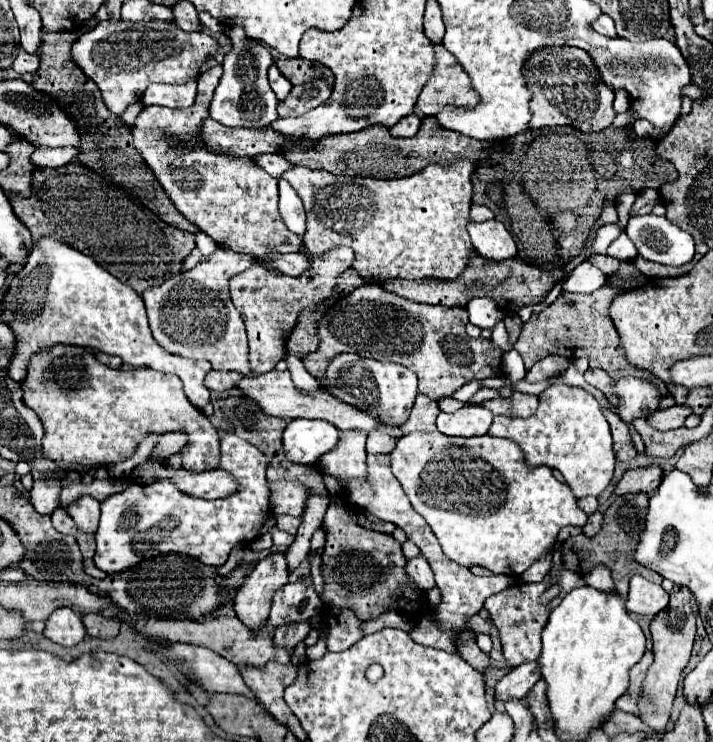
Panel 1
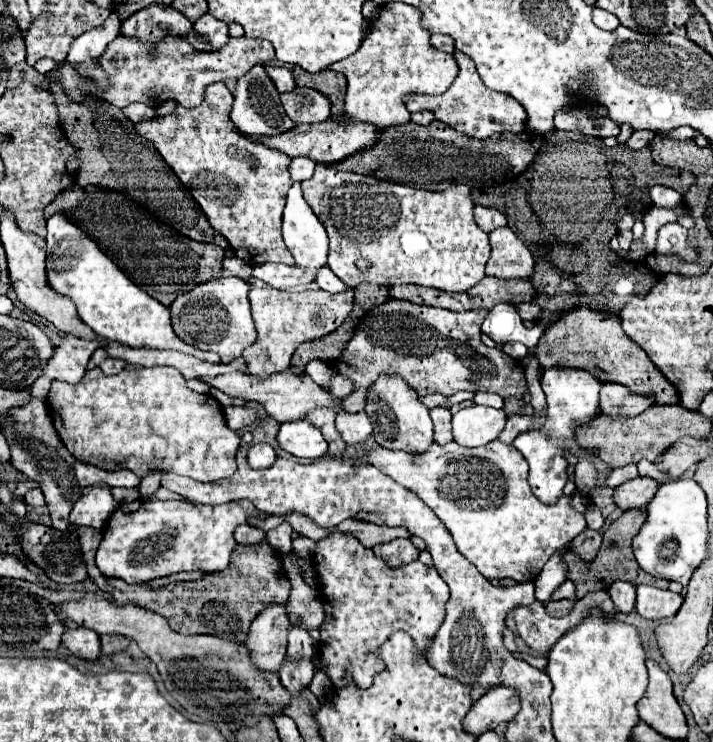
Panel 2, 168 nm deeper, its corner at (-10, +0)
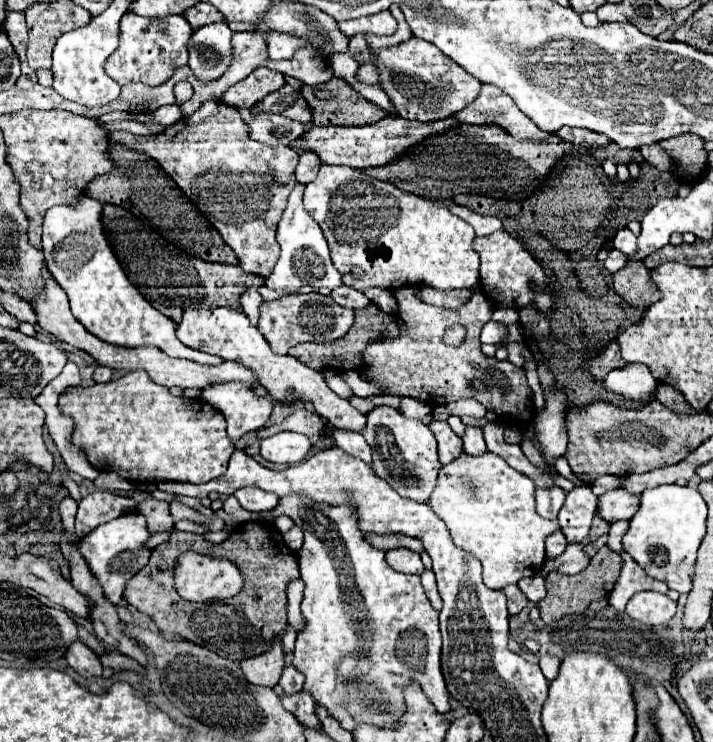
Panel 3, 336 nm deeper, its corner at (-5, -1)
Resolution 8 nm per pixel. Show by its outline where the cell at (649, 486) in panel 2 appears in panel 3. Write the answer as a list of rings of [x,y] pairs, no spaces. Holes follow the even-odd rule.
[[[615,488],[615,490],[599,496],[597,512],[607,522],[631,520],[637,510],[639,510],[639,496],[631,494],[625,488]]]

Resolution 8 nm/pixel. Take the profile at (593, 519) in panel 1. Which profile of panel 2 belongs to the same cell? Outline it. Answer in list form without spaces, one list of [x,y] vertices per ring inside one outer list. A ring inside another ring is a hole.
[[[584,529],[580,535],[576,535],[570,543],[570,551],[574,555],[578,555],[580,559],[584,561],[594,561],[598,549],[600,549],[600,543],[602,543],[602,535],[598,531],[592,531],[592,529]]]

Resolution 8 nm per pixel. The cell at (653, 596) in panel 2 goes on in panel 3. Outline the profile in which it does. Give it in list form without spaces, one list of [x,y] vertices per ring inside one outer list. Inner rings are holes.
[[[637,592],[627,604],[627,614],[649,626],[669,622],[675,616],[675,610],[677,604],[667,594],[659,592]]]

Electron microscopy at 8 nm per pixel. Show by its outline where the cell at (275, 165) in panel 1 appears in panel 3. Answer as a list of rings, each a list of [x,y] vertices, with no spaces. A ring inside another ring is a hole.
[[[303,152],[301,158],[299,158],[299,164],[295,168],[295,178],[297,182],[301,184],[309,184],[311,180],[315,180],[317,172],[319,172],[319,166],[321,166],[321,160],[317,154],[313,152]]]

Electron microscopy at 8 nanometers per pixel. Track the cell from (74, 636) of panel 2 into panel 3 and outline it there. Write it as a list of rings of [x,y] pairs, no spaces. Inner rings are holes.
[[[75,640],[67,652],[65,652],[65,658],[69,662],[69,666],[81,674],[81,676],[101,676],[101,662],[99,662],[99,656],[81,640]]]

